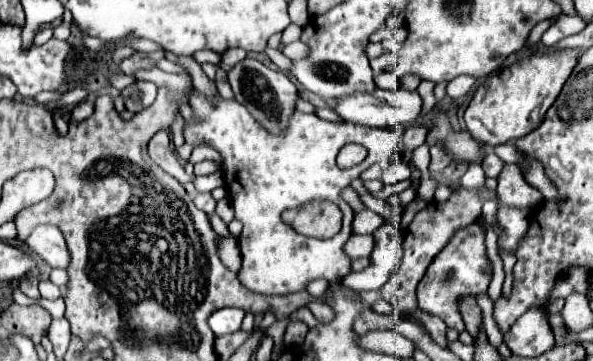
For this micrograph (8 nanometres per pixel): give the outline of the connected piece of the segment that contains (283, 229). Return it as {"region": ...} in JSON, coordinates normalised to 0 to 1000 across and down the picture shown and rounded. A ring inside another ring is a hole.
{"region":[[[337,260],[324,266],[327,321],[337,327],[334,349],[310,349],[310,382],[317,399],[334,404],[347,393],[364,410],[378,438],[378,510],[388,526],[388,548],[398,582],[398,604],[408,609],[410,632],[401,676],[405,681],[408,737],[401,748],[401,776],[422,803],[449,820],[462,814],[492,814],[516,798],[523,776],[546,770],[556,787],[577,781],[594,748],[590,720],[580,709],[580,665],[594,648],[594,576],[570,543],[594,493],[627,460],[631,449],[654,443],[678,404],[681,355],[617,355],[587,338],[553,338],[533,316],[496,310],[486,360],[476,377],[459,377],[442,366],[422,310],[398,277],[364,271],[364,294]],[[587,393],[610,399],[621,416],[614,449],[587,468],[567,460],[567,432],[573,410]],[[530,548],[550,548],[573,571],[580,593],[577,637],[553,659],[519,659],[496,643],[492,626],[479,620],[472,593],[486,576],[503,576]]]}

